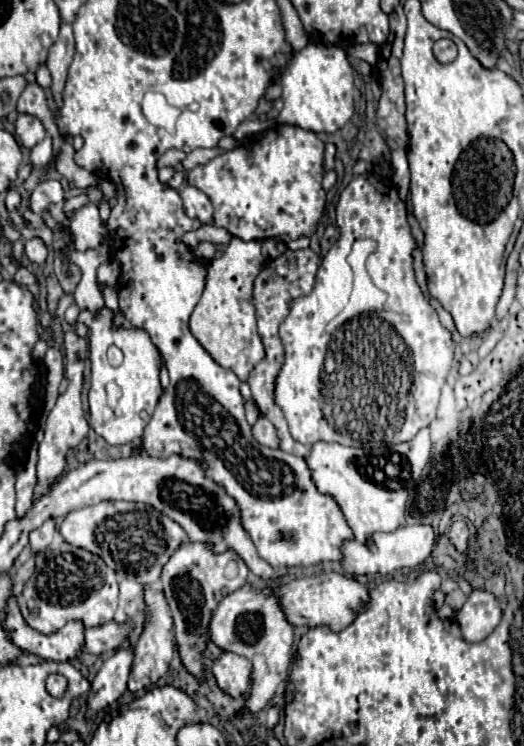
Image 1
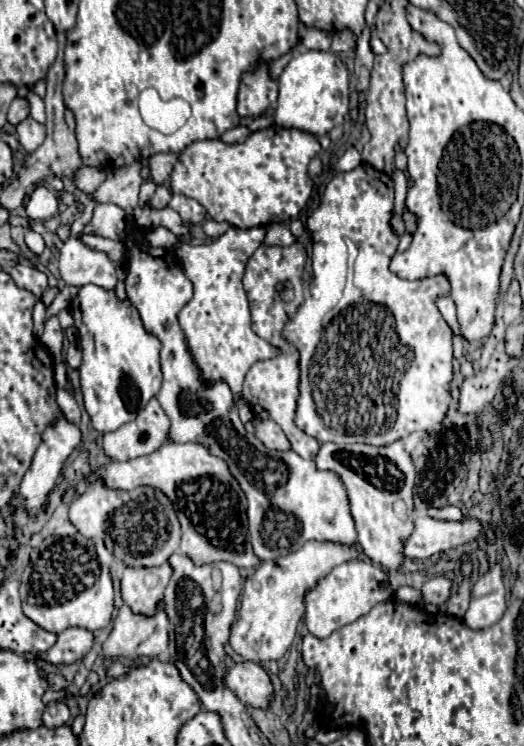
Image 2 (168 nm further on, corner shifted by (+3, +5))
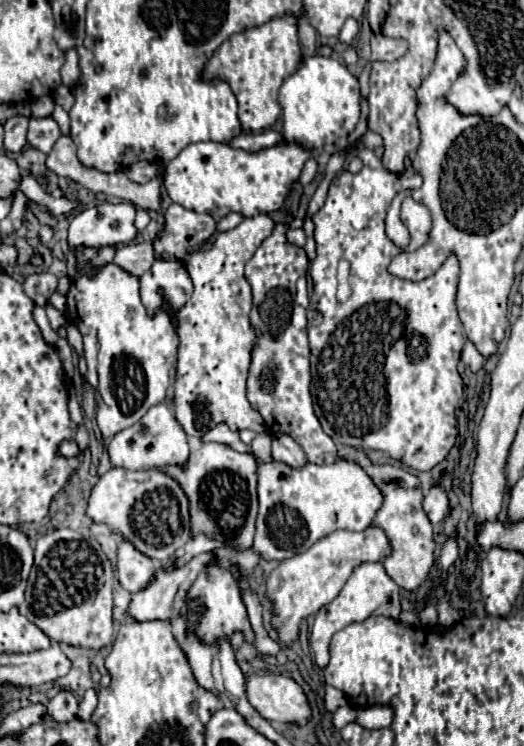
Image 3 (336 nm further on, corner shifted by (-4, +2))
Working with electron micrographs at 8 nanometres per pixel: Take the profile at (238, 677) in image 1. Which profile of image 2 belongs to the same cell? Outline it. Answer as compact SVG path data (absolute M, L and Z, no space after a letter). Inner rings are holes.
M252 661L236 663L226 673L226 685L236 693L236 697L254 709L268 709L274 699L274 687L270 675Z

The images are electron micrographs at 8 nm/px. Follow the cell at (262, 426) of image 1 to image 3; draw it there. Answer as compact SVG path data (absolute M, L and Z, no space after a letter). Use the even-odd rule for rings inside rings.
M273 434L273 458L293 468L299 468L307 462L303 448L287 434Z

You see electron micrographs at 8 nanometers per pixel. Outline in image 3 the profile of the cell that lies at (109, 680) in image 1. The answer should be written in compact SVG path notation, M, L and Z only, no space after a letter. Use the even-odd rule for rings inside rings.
M199 554L187 566L183 566L183 568L175 568L171 564L167 564L167 568L161 568L157 572L155 580L147 588L143 588L141 592L133 594L131 604L129 604L129 616L135 622L153 622L153 620L169 620L171 622L171 620L181 618L183 608L185 608L187 590L191 590L197 574L201 570L205 570L209 560L211 560L211 554Z

